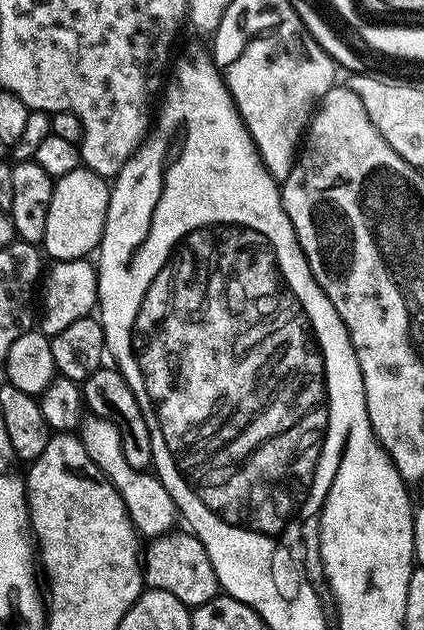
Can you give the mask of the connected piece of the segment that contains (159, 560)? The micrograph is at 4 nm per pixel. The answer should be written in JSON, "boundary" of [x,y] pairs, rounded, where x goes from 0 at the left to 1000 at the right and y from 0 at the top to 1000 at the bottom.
{"boundary":[[[446,843],[380,846],[342,867],[335,914],[347,937],[406,944],[413,956],[441,963],[465,963],[517,946],[519,937],[500,887],[481,875],[481,862]]]}

